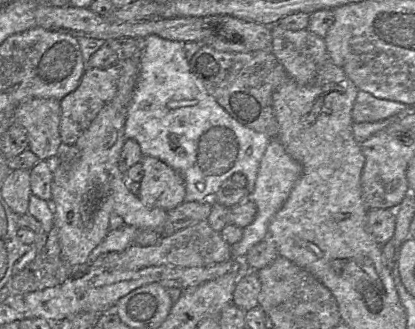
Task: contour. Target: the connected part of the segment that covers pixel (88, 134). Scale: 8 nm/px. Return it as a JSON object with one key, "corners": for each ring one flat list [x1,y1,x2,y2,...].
{"corners":[[138,55,119,62,117,91,92,121,75,144,63,146,57,157,48,159,53,163,51,204,54,209,54,225,58,229,61,258,73,268,88,268,101,255,122,252,135,245,135,237,141,230,151,229,161,234,168,211,145,206,138,196,127,187,127,177,119,167,119,158,126,141,125,123,128,108,139,74]]}

